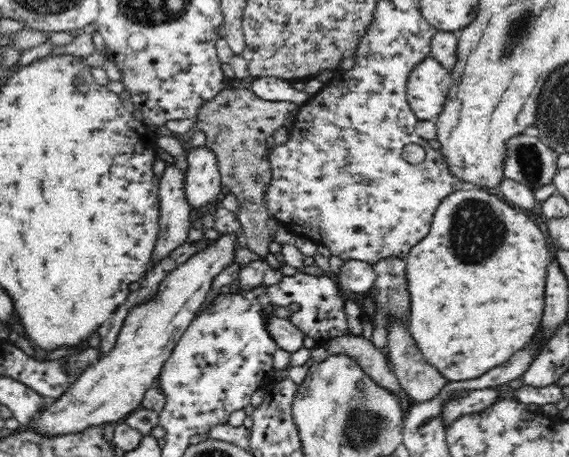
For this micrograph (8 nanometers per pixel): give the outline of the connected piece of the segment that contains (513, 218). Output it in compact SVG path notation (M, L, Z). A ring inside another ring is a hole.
M469 185L464 189L454 191L440 201L433 215L432 225L428 235L420 239L414 247L411 247L408 255L404 258L406 262L407 291L410 298L410 312L407 326L410 327L412 337L416 339L422 356L429 364L436 367L438 371L449 381L462 381L464 379L476 379L490 371L492 367L498 367L506 363L516 351L520 351L526 343L532 341L532 333L536 333L542 313L544 313L544 283L546 283L546 273L548 273L550 253L546 245L546 237L532 219L518 208L514 208L496 195L488 192L488 189Z

